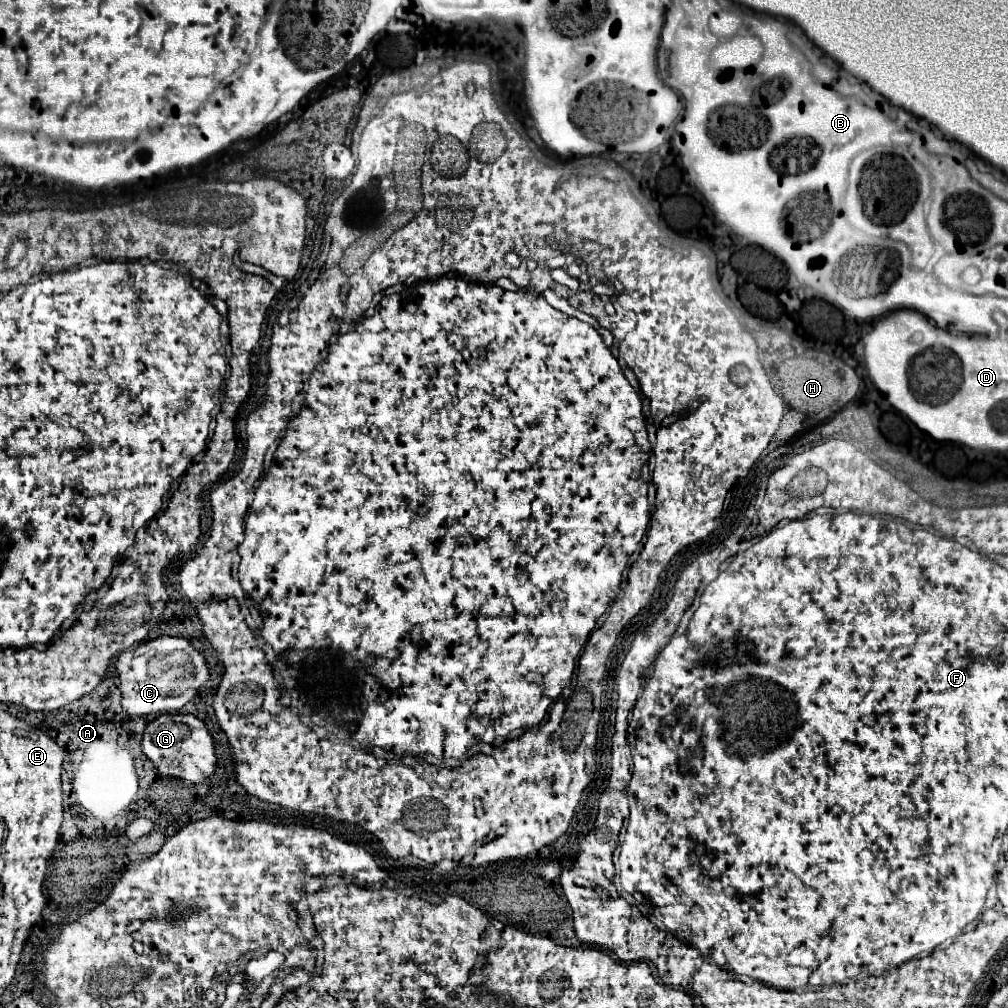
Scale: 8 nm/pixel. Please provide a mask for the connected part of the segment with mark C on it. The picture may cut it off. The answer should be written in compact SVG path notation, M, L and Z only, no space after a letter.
M161 636L141 642L137 648L123 652L117 658L115 668L123 694L121 706L127 714L135 716L177 712L197 694L199 686L209 680L205 658L191 646L189 640L175 636Z

